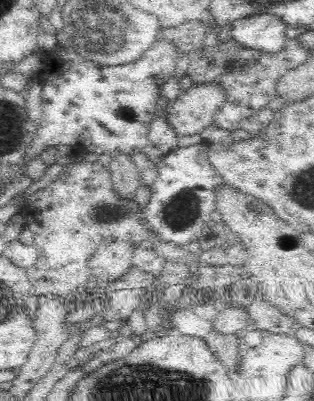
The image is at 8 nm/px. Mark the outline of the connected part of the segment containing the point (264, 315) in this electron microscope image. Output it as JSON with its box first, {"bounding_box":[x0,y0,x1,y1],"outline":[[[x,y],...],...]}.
{"bounding_box":[247,296,296,335],"outline":[[[258,296],[247,309],[249,318],[254,321],[254,329],[278,335],[293,333],[296,322],[281,313],[274,304]]]}

